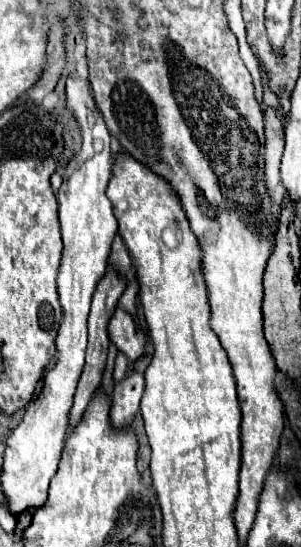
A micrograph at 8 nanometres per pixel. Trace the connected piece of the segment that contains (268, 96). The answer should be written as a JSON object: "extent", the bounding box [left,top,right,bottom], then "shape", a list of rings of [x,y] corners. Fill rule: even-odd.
{"extent":[258,61,278,108],"shape":[[[258,61],[258,69],[261,76],[261,83],[263,88],[263,101],[267,107],[278,108],[278,99],[276,95],[270,90],[268,84],[267,73],[261,62]]]}

